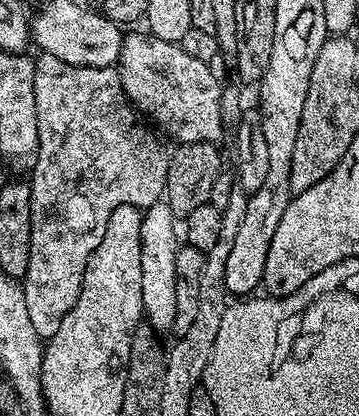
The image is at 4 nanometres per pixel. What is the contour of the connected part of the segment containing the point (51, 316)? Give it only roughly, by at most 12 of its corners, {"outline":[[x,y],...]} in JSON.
{"outline":[[35,58],[23,289],[41,339],[170,151],[113,66]]}

